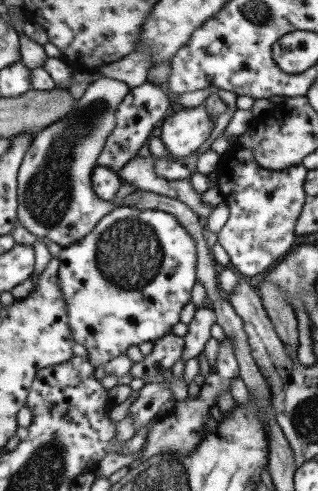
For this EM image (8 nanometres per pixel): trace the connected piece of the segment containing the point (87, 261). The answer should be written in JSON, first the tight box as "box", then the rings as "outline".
{"box":[59,206,199,366],"outline":[[[122,206],[107,214],[100,222],[99,226],[91,232],[90,235],[83,237],[70,246],[63,247],[59,254],[59,283],[63,290],[64,301],[68,305],[69,323],[72,329],[74,340],[78,344],[82,344],[87,349],[88,360],[94,366],[105,365],[112,359],[123,354],[128,354],[128,348],[134,344],[142,344],[142,342],[154,342],[162,339],[168,333],[173,332],[174,326],[180,322],[180,314],[184,310],[184,306],[192,300],[192,288],[194,284],[199,282],[198,266],[199,266],[199,242],[196,236],[189,231],[188,227],[182,224],[179,217],[163,210],[154,210],[153,208],[135,208],[134,206]]]}

